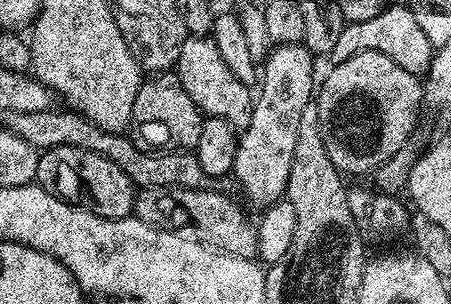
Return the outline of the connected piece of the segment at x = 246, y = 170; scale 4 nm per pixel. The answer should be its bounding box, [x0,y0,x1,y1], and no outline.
[231,43,315,209]

